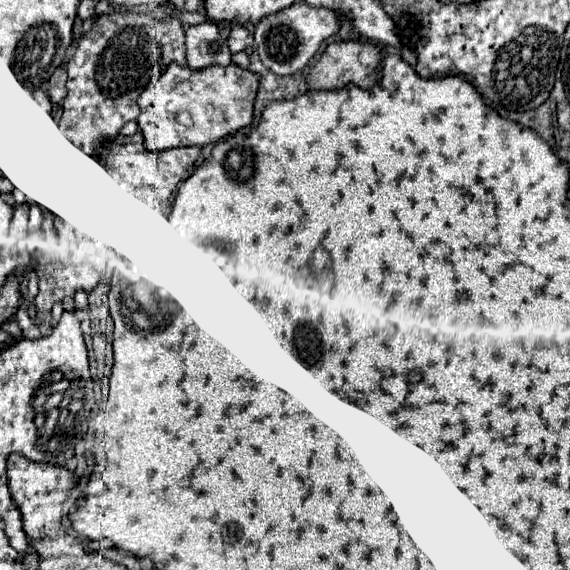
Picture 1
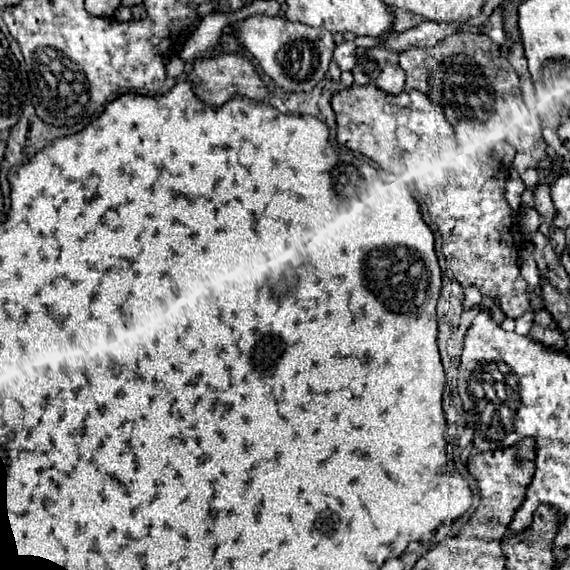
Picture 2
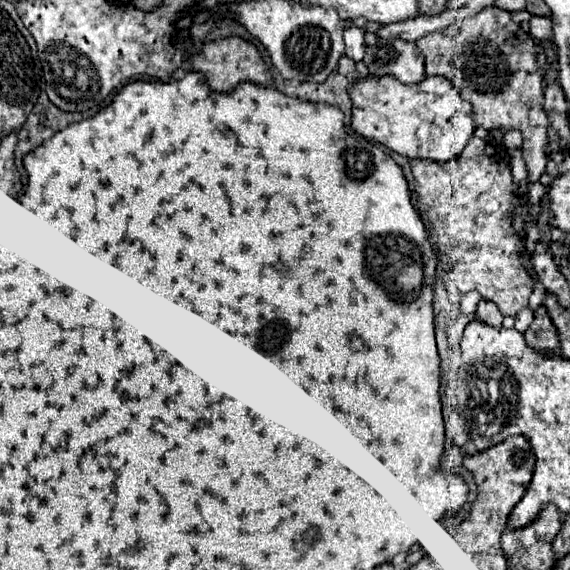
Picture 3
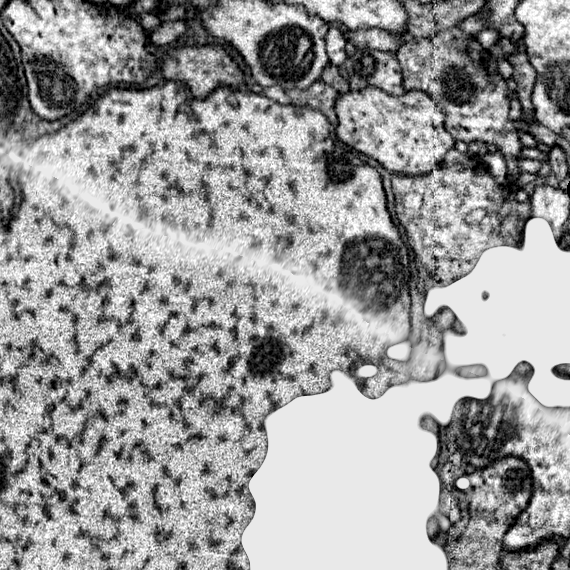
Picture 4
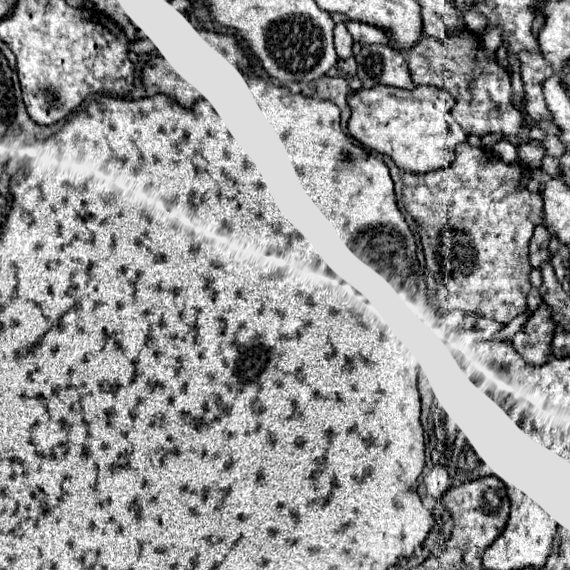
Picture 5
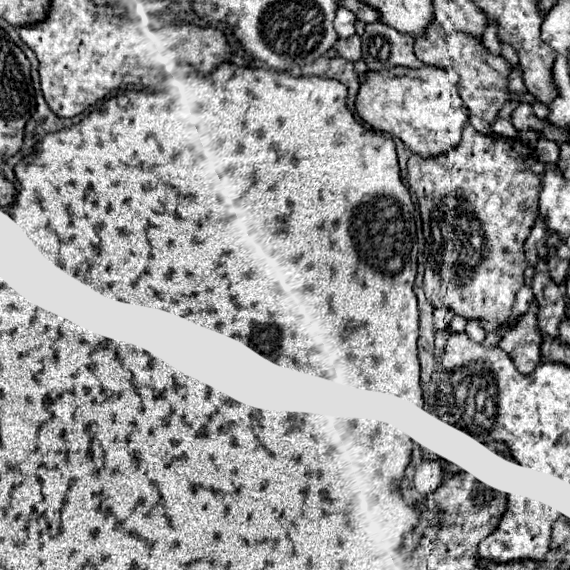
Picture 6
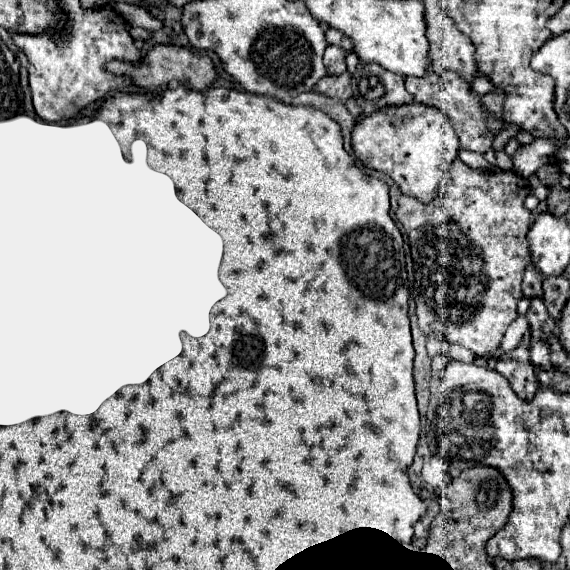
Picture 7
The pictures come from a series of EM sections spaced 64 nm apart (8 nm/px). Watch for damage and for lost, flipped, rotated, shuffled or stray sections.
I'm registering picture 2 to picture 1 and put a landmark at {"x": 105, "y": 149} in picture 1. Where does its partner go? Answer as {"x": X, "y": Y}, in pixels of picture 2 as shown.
{"x": 500, "y": 165}

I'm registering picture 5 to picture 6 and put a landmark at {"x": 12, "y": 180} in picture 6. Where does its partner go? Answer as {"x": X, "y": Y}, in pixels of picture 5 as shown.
{"x": 1, "y": 200}

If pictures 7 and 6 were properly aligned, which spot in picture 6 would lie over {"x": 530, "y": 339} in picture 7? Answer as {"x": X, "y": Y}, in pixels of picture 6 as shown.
{"x": 532, "y": 317}

